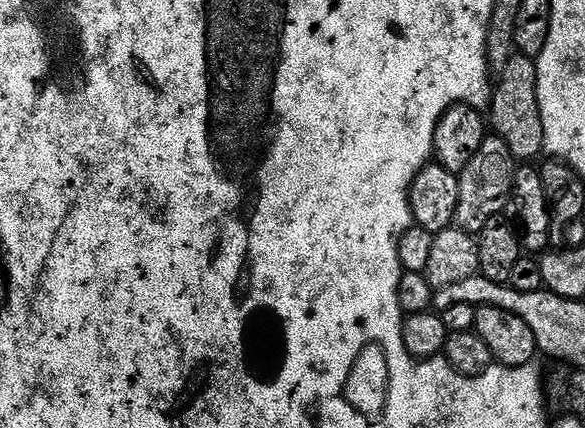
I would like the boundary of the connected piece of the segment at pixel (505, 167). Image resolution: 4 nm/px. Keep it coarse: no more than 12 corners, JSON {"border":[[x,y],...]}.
{"border":[[486,135],[458,175],[456,227],[479,234],[510,203],[519,164]]}

